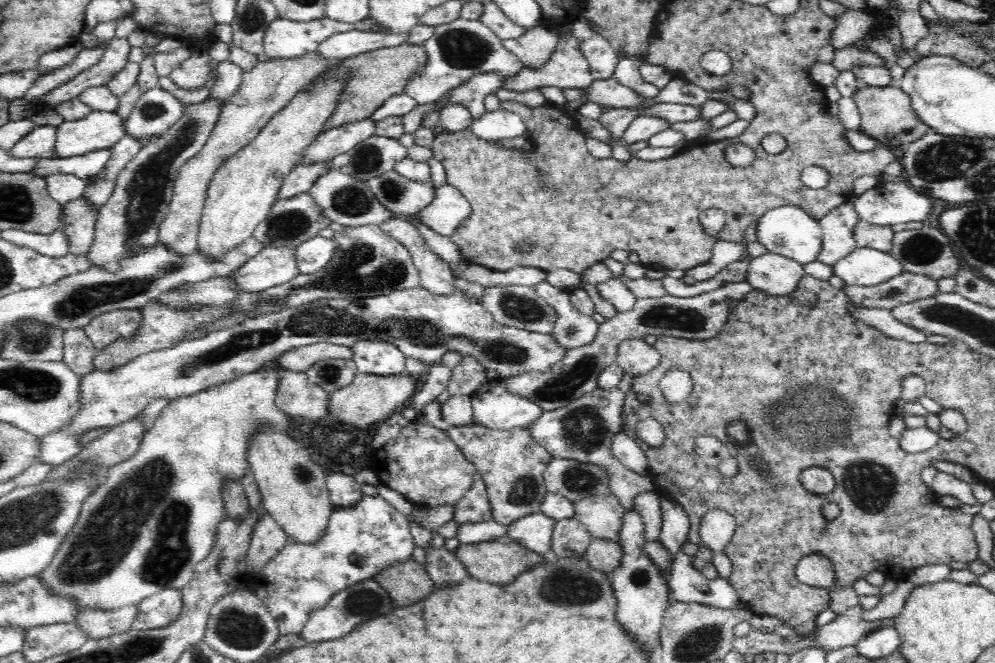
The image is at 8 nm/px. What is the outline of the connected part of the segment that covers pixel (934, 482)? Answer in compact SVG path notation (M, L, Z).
M924 466L920 470L920 479L938 497L948 494L948 496L953 496L964 504L977 504L976 499L972 495L970 483L962 481L952 474L940 472L930 466Z

